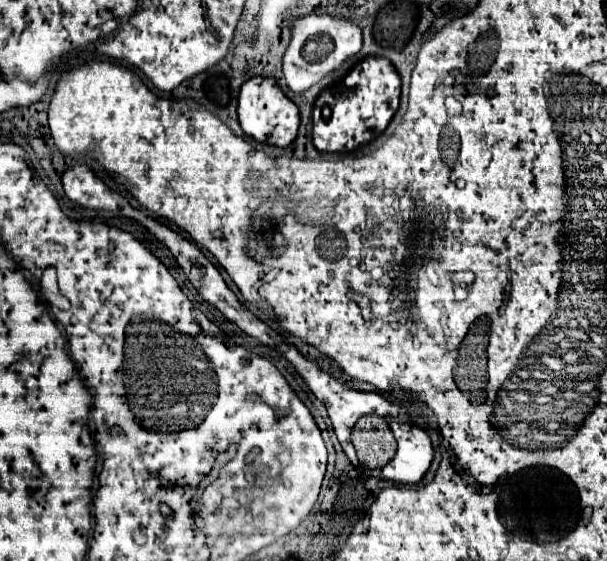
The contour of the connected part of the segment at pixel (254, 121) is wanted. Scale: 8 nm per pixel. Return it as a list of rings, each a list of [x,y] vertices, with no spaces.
[[[251,77],[247,83],[243,83],[239,93],[239,123],[243,131],[257,141],[275,147],[287,147],[297,137],[299,109],[273,79]]]

